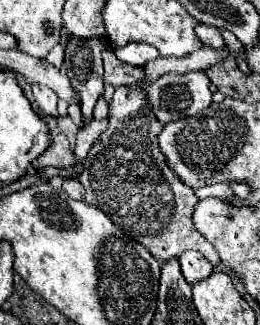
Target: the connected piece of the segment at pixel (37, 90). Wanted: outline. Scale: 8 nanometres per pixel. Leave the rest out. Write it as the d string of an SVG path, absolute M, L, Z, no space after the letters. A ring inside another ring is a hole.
M33 83L33 95L39 103L39 107L45 111L45 113L51 113L51 115L57 115L57 95L53 95L53 91L45 85L39 85L39 83Z

